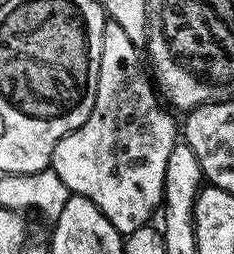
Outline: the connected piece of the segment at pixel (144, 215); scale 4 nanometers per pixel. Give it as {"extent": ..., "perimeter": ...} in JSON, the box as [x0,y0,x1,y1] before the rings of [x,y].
{"extent":[50,22,178,237],"perimeter":[[[105,22],[102,33],[102,65],[98,69],[98,93],[94,97],[94,109],[90,117],[78,129],[54,145],[50,169],[62,179],[71,194],[86,197],[118,229],[121,236],[127,237],[138,229],[153,222],[152,214],[161,210],[164,202],[164,178],[166,160],[170,158],[170,149],[178,142],[178,123],[172,120],[173,112],[156,100],[157,88],[146,70],[146,63],[140,60],[141,52],[126,37],[122,25]]]}

